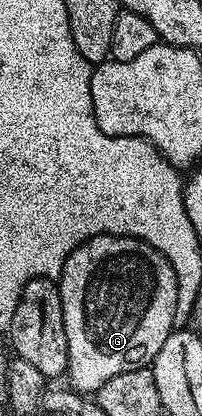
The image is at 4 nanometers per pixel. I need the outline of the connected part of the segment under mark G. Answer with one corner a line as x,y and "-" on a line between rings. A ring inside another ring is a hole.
92,236
69,254
57,283
69,350
65,376
77,392
95,394
117,374
148,367
175,328
175,271
144,240

